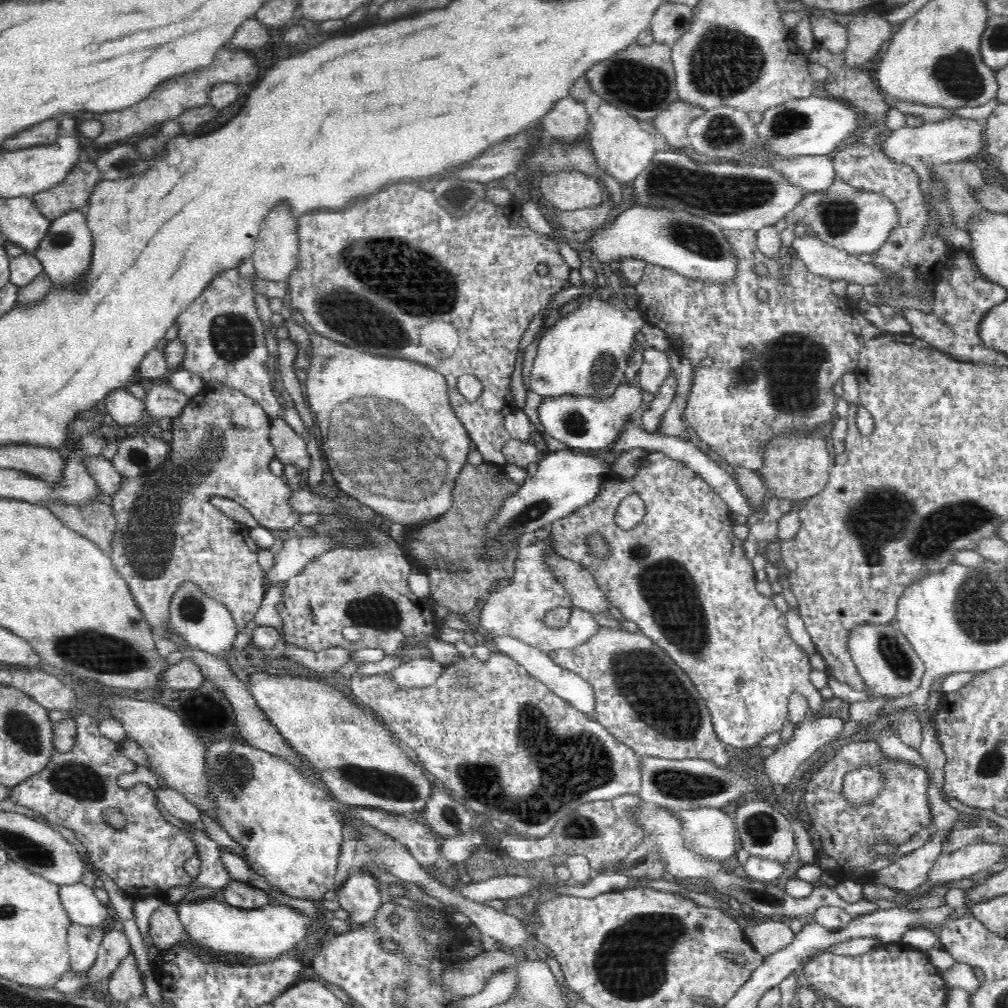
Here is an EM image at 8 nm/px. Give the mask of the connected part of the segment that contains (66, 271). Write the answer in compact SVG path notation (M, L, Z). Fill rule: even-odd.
M69 209L51 221L48 234L41 240L40 246L33 252L42 263L54 285L64 285L85 276L92 258L93 236L87 225L86 213L81 209Z

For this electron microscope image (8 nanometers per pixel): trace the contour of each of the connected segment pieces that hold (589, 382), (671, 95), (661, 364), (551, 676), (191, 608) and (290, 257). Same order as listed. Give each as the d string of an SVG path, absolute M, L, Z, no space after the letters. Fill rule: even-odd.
M592 298L588 302L582 302L574 314L566 315L566 318L561 318L554 324L554 328L542 333L537 347L538 354L530 372L528 390L542 397L557 397L561 393L611 394L624 382L626 368L632 360L630 354L634 354L632 344L636 340L636 332L642 331L645 324L640 310L622 310L622 307L616 308L612 303L606 302L606 299Z
M652 42L649 45L632 43L623 51L596 63L586 72L585 77L593 92L598 94L602 101L608 101L624 109L630 116L643 123L656 118L678 100L679 96L675 83L675 68L671 61L671 45L666 43Z
M645 347L644 363L634 382L644 391L656 394L665 378L671 374L671 365L666 352Z
M512 636L492 637L494 649L512 657L518 664L521 664L534 678L542 681L546 686L555 692L560 698L567 700L576 710L583 712L586 716L594 718L596 699L592 685L584 680L578 673L562 668L540 649L526 644L526 642Z
M184 581L172 596L169 604L168 624L178 635L182 635L182 639L186 639L191 645L213 655L228 652L239 632L231 609L217 601L215 597L208 596L194 581Z
M276 208L276 212L272 212L272 216L268 216L268 220L263 223L264 228L259 230L260 237L254 243L255 251L251 259L260 279L281 284L288 280L299 263L299 225L292 220L292 216L288 216L288 208Z

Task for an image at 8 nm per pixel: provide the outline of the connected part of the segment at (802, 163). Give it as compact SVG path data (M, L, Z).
M830 155L775 160L772 169L780 171L793 185L799 185L807 193L828 190L836 178Z

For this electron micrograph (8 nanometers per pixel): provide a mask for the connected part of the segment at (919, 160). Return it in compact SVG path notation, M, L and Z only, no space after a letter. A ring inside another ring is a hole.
M954 116L941 121L925 121L916 128L904 126L893 130L888 136L883 153L894 162L910 165L917 174L922 193L926 198L930 198L930 167L942 163L969 161L978 156L984 148L981 123L982 121L975 119Z

